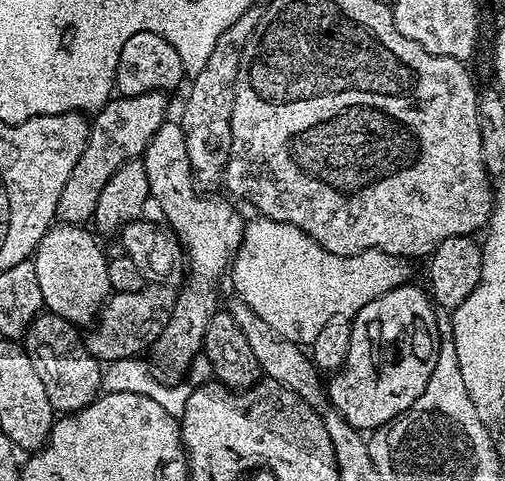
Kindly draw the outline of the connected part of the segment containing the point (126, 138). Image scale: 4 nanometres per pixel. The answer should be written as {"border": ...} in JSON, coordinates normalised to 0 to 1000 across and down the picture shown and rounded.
{"border":[[[289,193],[255,202],[236,198],[218,206],[186,237],[188,252],[184,243],[168,314],[160,314],[160,331],[152,331],[152,347],[145,347],[145,364],[137,364],[137,380],[129,380],[129,397],[121,397],[121,414],[113,422],[119,462],[164,468],[186,453],[200,395],[208,380],[216,380],[232,347],[281,322],[295,289],[303,289],[307,274],[333,249],[331,206],[331,193]]]}

